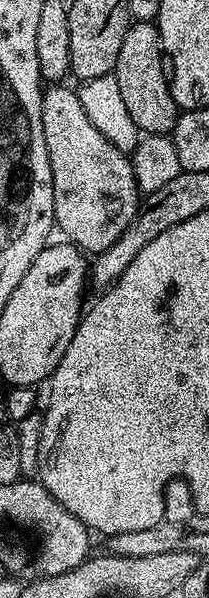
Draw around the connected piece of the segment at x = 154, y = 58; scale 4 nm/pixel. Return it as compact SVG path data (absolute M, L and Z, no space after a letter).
M153 21L130 22L127 33L123 37L123 45L119 45L119 57L113 66L113 73L118 79L120 96L130 113L131 121L134 122L138 132L146 136L168 136L175 129L175 121L179 114L179 108L175 97L169 88L170 76L167 74L167 56L161 50L161 38L157 32L157 24Z

